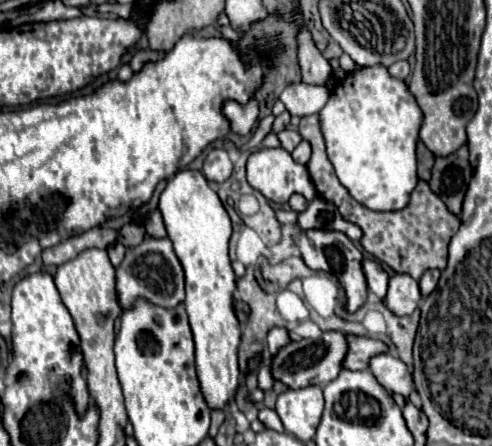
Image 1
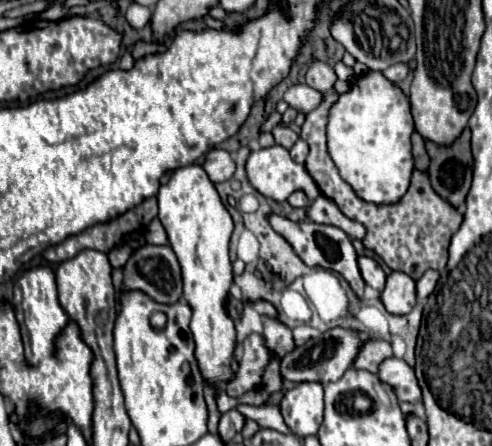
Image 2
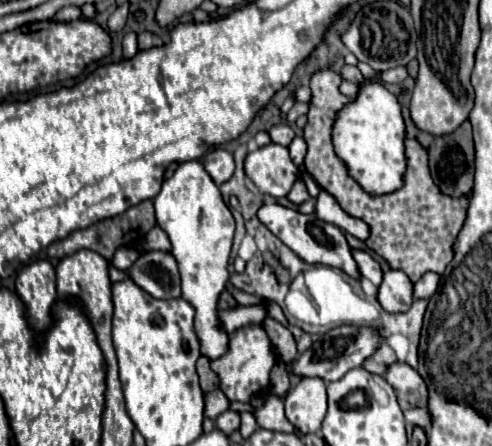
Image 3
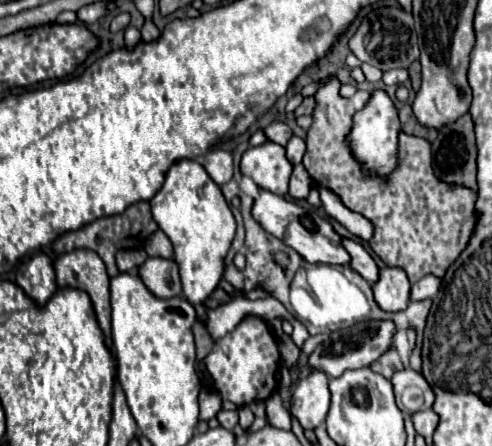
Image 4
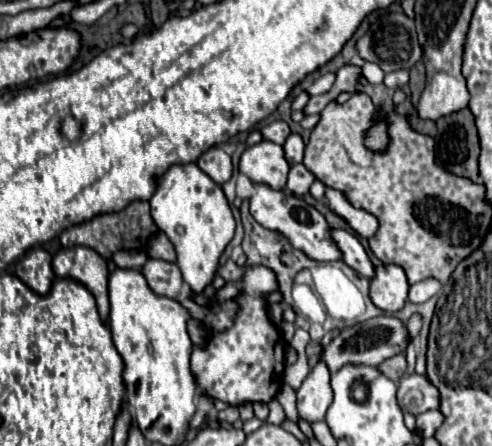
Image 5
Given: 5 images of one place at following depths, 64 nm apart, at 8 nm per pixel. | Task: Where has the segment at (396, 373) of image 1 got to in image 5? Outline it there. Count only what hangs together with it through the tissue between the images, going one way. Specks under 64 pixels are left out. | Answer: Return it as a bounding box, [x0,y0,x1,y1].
[398,374,440,414]

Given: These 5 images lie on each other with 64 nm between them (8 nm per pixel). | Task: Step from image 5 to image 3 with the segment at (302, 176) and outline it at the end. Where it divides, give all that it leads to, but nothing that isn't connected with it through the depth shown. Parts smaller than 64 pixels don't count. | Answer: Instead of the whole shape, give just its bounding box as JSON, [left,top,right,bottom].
[288,178,310,204]

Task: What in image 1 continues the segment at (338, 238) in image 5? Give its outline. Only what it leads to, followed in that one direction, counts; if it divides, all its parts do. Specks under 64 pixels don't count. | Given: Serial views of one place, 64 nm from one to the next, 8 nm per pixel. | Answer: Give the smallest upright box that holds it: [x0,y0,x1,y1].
[362,260,388,298]

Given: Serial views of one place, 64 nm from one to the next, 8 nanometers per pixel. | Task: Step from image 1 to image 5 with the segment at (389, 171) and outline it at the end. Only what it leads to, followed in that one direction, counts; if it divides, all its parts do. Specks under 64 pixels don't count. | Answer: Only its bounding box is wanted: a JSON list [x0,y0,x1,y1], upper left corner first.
[366,124,388,150]

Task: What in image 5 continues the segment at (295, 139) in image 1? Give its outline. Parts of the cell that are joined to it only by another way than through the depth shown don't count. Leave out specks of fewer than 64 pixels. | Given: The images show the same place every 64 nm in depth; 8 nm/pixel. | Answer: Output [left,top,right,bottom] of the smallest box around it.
[260,120,290,144]

